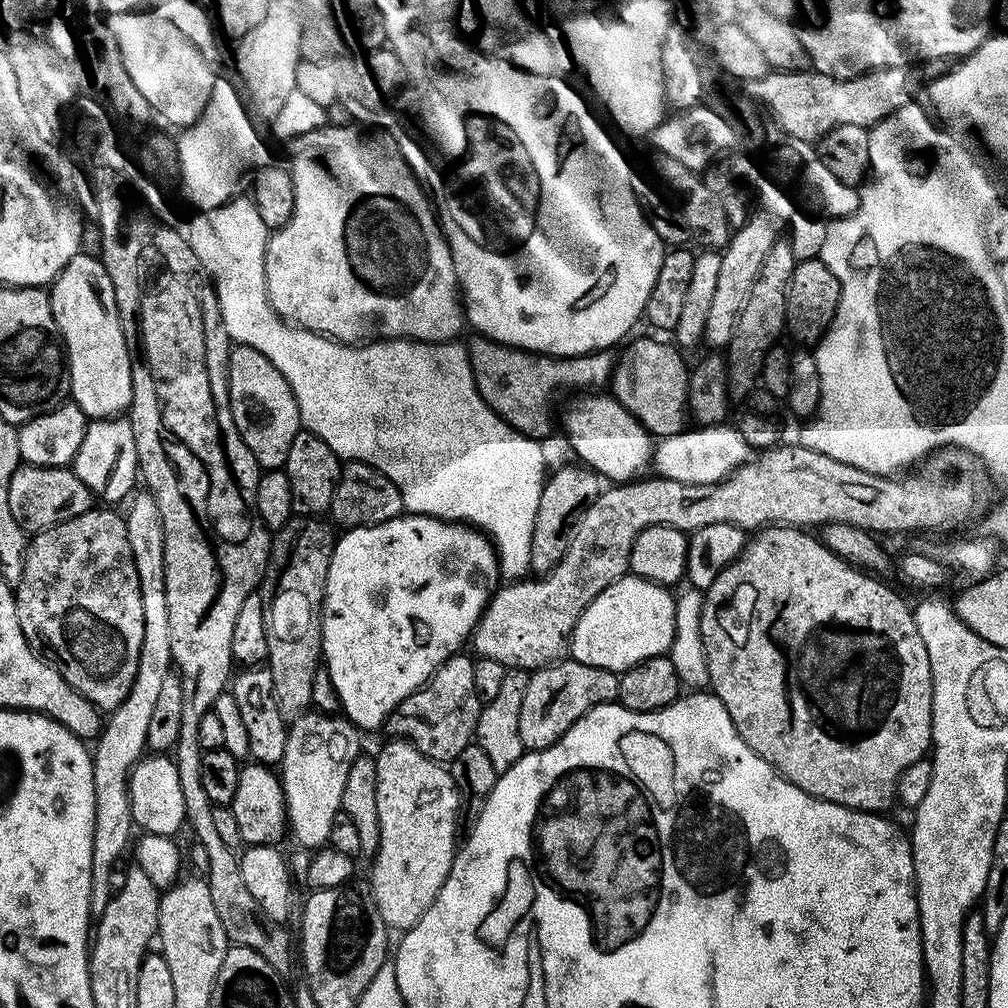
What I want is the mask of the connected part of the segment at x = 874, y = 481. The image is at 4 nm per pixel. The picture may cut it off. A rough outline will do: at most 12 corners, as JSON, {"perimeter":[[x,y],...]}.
{"perimeter":[[802,443],[717,484],[605,487],[554,570],[497,587],[477,657],[569,651],[642,530],[952,532],[993,503],[964,448],[879,476]]}

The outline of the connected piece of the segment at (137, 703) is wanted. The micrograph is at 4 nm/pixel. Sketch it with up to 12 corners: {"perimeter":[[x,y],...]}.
{"perimeter":[[140,490],[126,530],[142,590],[130,694],[94,744],[90,910],[133,843],[128,779],[173,669],[162,516]]}

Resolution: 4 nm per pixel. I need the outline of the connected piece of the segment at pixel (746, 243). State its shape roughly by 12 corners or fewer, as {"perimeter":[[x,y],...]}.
{"perimeter":[[759,185],[720,252],[703,343],[724,350],[770,246],[798,204]]}

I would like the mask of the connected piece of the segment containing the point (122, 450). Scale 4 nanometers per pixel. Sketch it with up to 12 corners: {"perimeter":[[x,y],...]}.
{"perimeter":[[128,418],[93,419],[70,465],[93,497],[127,501],[138,484]]}

